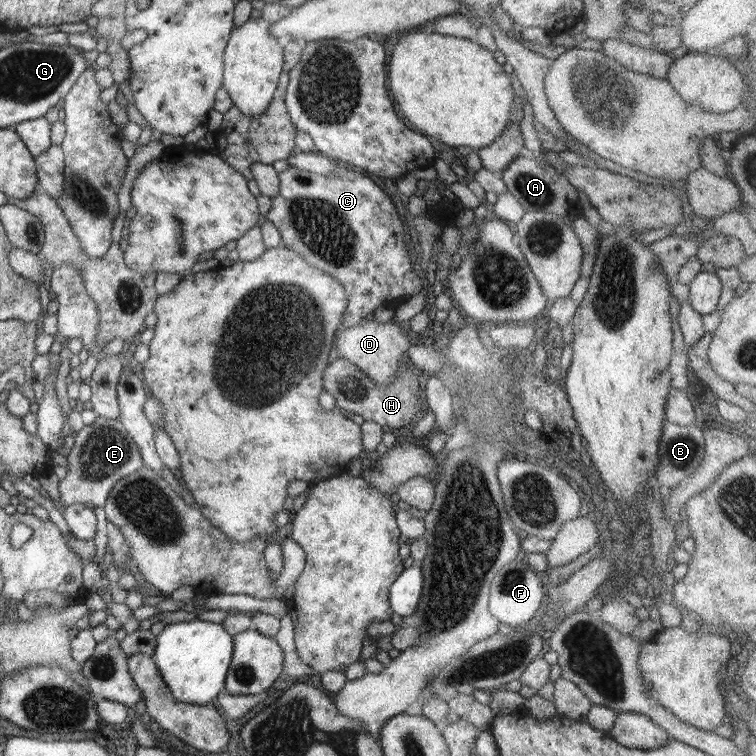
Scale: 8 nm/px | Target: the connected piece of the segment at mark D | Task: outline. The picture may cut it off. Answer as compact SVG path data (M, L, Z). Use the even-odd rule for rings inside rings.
M369 317L362 324L345 327L335 338L335 348L341 358L355 365L363 375L375 381L377 385L387 385L399 369L399 361L403 358L407 348L412 345L411 339L403 332L404 326L394 320L387 323L376 322Z

